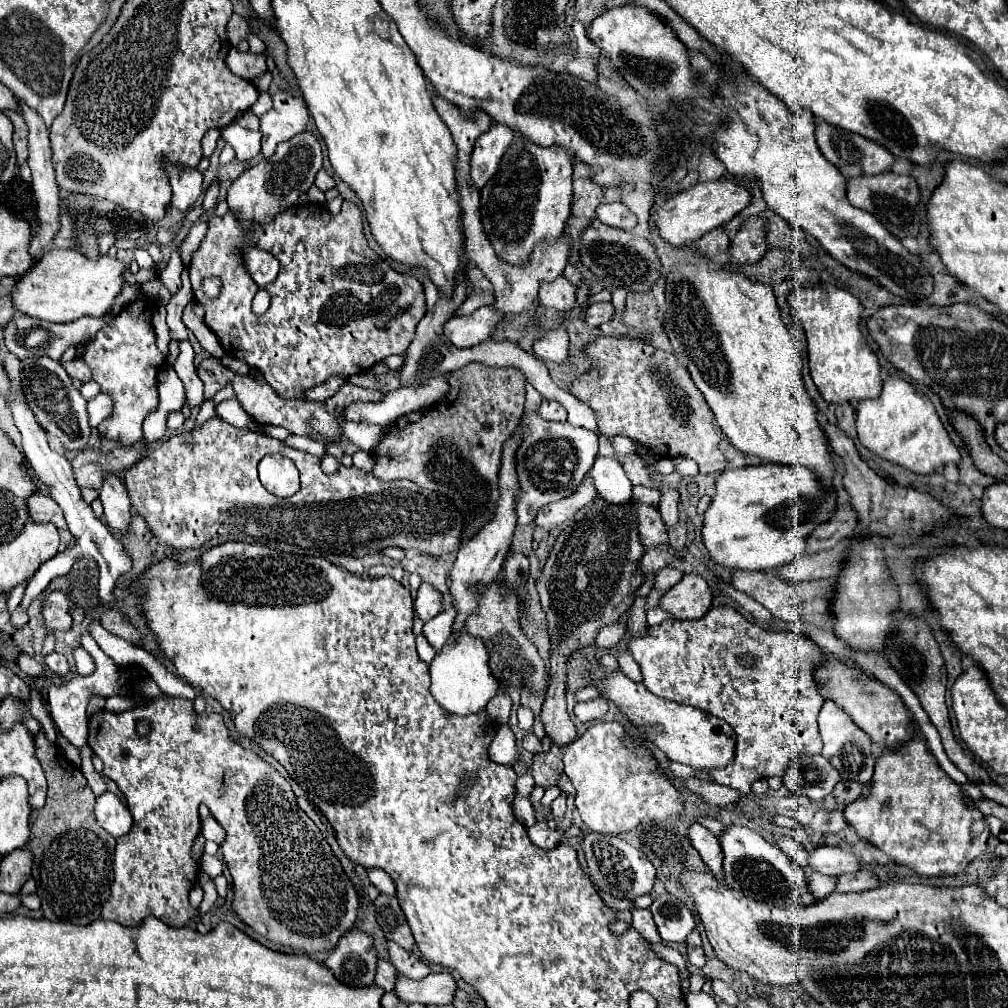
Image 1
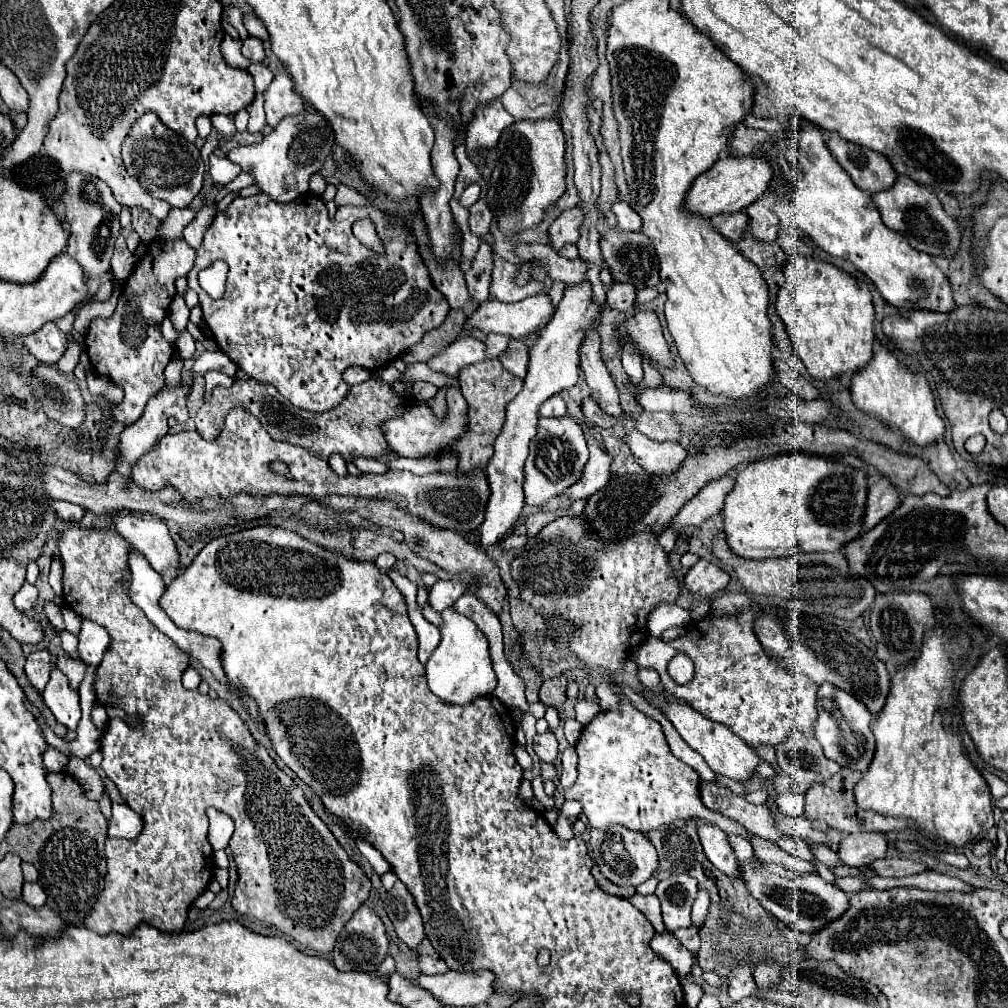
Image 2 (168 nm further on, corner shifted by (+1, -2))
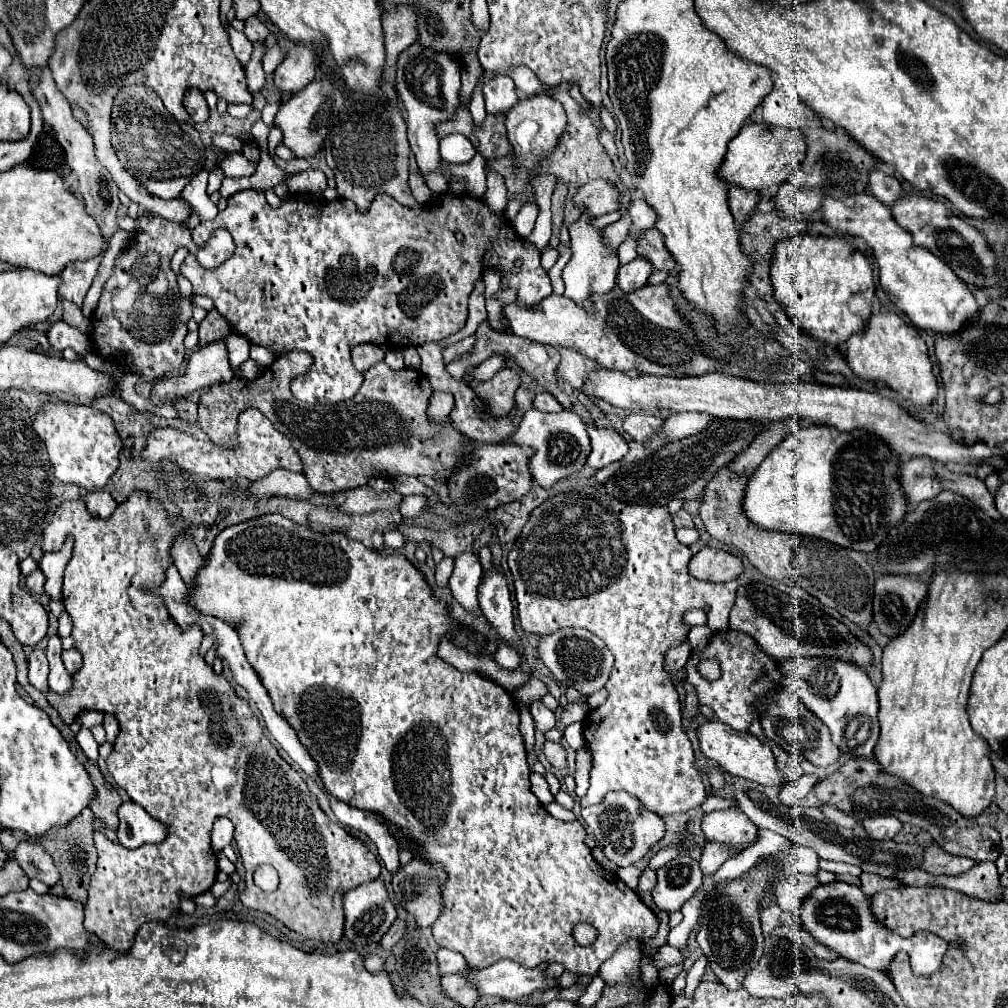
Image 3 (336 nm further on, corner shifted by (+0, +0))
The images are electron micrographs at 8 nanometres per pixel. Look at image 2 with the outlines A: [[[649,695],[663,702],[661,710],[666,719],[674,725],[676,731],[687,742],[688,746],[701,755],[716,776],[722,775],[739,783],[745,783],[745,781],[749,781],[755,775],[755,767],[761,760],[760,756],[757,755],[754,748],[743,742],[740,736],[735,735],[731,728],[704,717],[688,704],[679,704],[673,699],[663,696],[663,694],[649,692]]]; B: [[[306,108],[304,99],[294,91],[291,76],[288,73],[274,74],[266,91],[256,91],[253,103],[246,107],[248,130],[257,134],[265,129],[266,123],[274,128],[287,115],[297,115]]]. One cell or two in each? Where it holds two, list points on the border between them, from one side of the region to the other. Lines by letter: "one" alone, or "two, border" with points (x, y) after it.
A: one
B: two, border (264, 93), (263, 109), (266, 122)

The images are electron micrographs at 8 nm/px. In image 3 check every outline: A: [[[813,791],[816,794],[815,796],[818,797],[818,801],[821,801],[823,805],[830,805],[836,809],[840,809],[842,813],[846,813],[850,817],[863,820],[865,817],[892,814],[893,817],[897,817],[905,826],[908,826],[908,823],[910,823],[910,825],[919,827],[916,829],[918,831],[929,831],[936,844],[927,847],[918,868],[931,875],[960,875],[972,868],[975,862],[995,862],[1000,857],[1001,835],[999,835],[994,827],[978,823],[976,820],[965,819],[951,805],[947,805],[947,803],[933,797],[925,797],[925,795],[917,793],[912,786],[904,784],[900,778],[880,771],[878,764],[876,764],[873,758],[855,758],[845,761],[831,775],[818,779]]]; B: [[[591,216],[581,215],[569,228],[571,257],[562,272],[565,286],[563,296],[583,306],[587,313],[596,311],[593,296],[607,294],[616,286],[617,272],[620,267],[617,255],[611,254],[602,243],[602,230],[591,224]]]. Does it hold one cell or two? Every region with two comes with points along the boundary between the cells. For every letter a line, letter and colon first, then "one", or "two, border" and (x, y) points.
A: two, border (936, 844), (952, 854), (971, 858), (974, 862)
B: one

